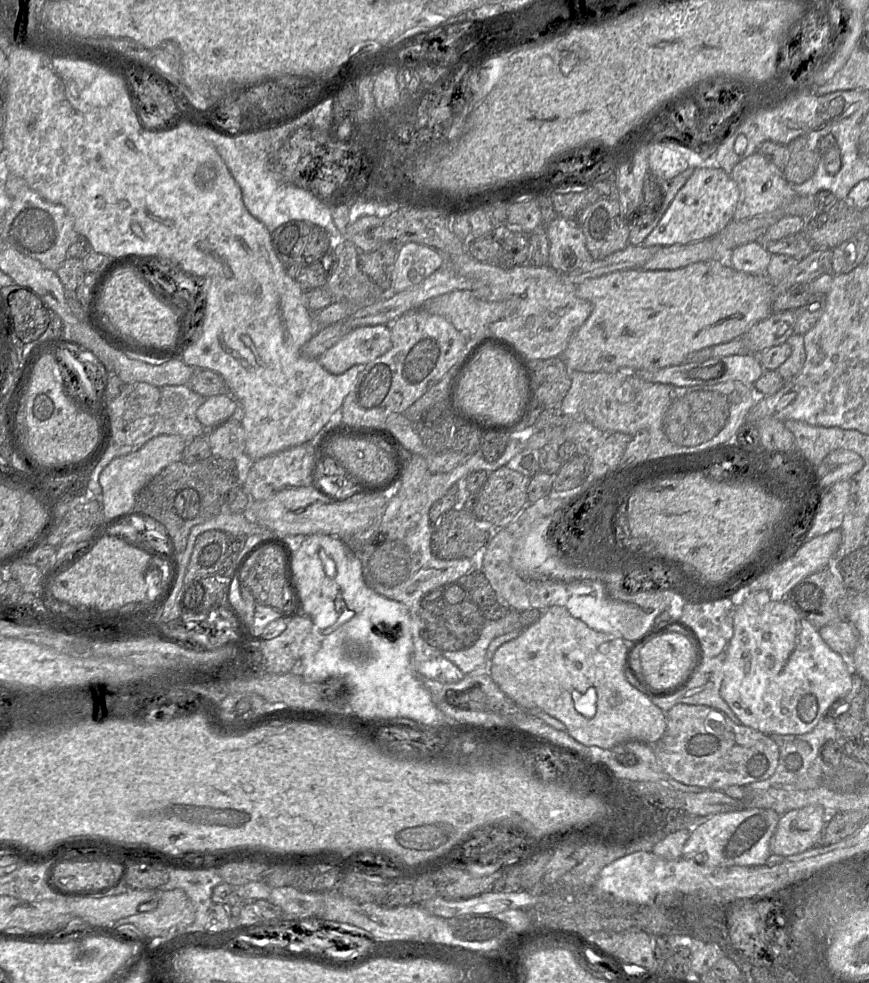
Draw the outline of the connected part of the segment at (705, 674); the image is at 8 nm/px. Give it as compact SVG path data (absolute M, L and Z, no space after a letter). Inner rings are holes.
M725 650L716 657L704 658L687 687L671 696L654 697L652 702L665 713L677 704L705 705L723 712L736 724L742 724L720 695L724 660Z

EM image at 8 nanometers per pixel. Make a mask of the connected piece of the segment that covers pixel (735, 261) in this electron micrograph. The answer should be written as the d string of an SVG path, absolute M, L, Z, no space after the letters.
M752 241L734 248L729 256L729 265L738 271L765 275L771 261L769 253L759 241Z

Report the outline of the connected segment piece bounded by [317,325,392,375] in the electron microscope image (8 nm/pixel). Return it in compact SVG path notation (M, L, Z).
M389 325L361 326L349 331L317 358L332 374L342 374L354 365L365 365L391 348Z

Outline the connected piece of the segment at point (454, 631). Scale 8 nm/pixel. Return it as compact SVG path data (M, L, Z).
M482 571L467 573L456 582L429 590L421 599L420 636L441 651L463 650L477 641L485 620L503 618L509 609L497 602L497 595Z

